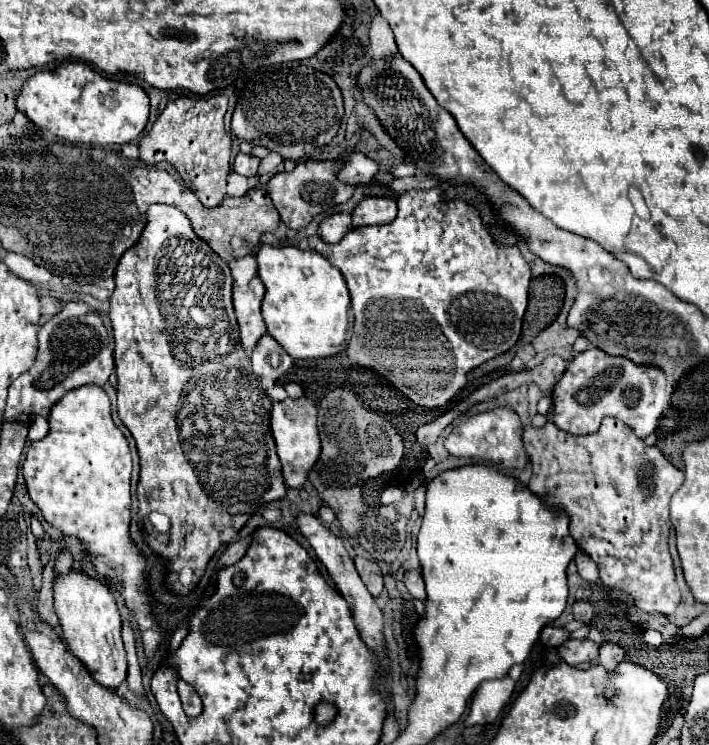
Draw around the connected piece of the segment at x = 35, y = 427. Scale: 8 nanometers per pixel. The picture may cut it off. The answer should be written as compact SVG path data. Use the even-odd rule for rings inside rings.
M36 417L34 423L30 425L30 433L28 433L28 437L30 437L32 441L38 441L38 439L46 437L48 429L50 429L50 427L48 427L48 419L46 419L46 417Z

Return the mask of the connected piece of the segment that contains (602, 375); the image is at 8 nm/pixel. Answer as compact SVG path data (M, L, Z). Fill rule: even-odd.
M590 347L570 363L562 379L556 383L552 393L552 421L562 431L586 435L598 431L600 421L610 415L624 421L640 439L644 439L656 429L658 419L670 403L666 385L668 379L660 369L640 367L626 357L610 357L596 347ZM590 379L594 379L592 385L588 383Z

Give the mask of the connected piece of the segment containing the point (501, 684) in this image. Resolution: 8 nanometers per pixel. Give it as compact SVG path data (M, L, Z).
M510 677L482 681L472 695L470 711L464 727L492 723L502 711L502 707L508 703L512 691L514 691L514 681Z

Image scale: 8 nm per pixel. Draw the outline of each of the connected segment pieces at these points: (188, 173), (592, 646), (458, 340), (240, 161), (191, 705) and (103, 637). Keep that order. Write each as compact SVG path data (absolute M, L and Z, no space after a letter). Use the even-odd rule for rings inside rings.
M214 95L210 99L198 99L198 101L190 97L180 97L176 101L170 101L156 119L156 123L152 125L152 129L140 141L140 161L144 161L146 165L170 163L184 179L184 183L190 187L190 191L198 195L204 207L216 207L226 197L226 177L230 175L230 149L232 149L232 137L224 131L226 105L228 105L228 97L224 95Z
M568 639L558 647L558 655L568 665L578 665L578 663L584 663L584 661L596 663L598 643L594 643L590 639Z
M434 187L434 189L428 189L428 191L408 191L408 193L400 195L398 197L398 217L392 223L350 229L342 237L342 241L336 243L336 245L324 243L318 235L308 237L308 243L310 243L312 251L318 251L332 265L336 265L340 269L340 273L344 275L344 281L348 285L348 291L350 291L350 297L352 297L352 311L354 311L354 335L352 335L350 345L348 345L350 361L354 365L372 369L378 375L386 377L400 393L404 393L408 399L412 399L420 407L434 409L434 407L446 405L466 385L466 373L470 369L482 365L484 361L488 361L488 359L492 359L500 353L506 353L520 337L522 317L524 317L524 311L526 311L526 305L528 305L528 287L530 287L530 277L532 277L530 275L530 265L526 263L526 259L522 257L518 247L494 245L492 235L484 227L478 209L464 203L462 199L452 199L452 201L444 203L440 187Z
M238 153L234 159L234 171L244 175L244 177L254 177L258 171L258 163L260 159L254 155L246 155L246 153Z
M178 678L177 687L179 696L188 717L197 717L202 712L202 701L195 689L185 681Z
M76 571L54 575L54 609L60 619L68 649L88 667L88 671L100 685L116 689L126 679L128 665L120 635L122 619L108 583L102 577L90 577Z

